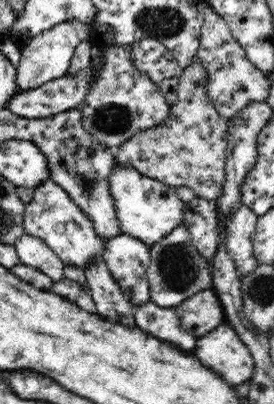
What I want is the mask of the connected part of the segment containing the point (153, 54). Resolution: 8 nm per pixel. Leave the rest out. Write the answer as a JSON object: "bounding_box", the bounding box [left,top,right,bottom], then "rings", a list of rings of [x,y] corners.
{"bounding_box":[130,39,183,106],"rings":[[[145,39],[141,40],[141,42],[135,42],[130,48],[134,65],[143,73],[147,74],[147,77],[149,77],[153,83],[157,84],[165,100],[170,106],[173,106],[173,104],[178,101],[177,87],[180,82],[180,75],[183,73],[183,67],[179,66],[173,54],[155,39]]]}

